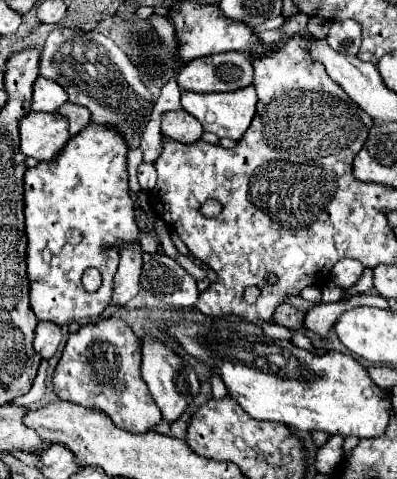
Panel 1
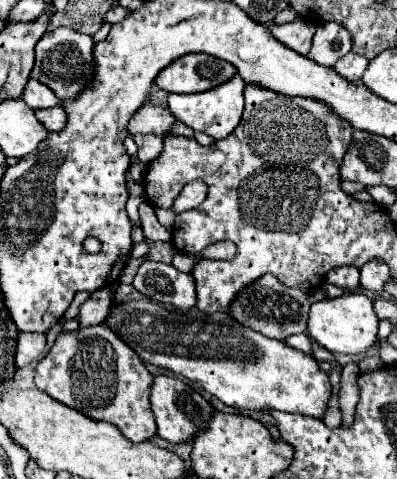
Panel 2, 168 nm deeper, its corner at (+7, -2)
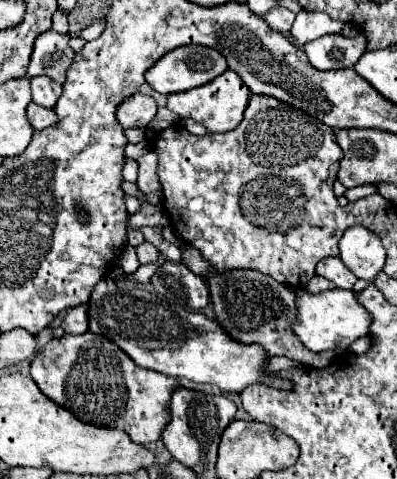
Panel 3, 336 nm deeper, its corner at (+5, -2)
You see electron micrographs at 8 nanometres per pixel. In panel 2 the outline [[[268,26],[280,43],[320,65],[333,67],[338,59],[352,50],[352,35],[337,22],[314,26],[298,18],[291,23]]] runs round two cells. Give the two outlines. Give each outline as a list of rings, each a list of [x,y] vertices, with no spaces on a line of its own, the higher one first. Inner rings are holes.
[[[298,18],[291,23],[284,23],[283,25],[271,23],[268,26],[272,35],[274,35],[280,43],[292,49],[292,51],[296,51],[296,53],[302,56],[311,54],[313,35],[317,28],[314,24],[306,23],[306,21]]]
[[[327,22],[317,25],[313,35],[313,43],[309,59],[320,65],[333,67],[338,59],[351,52],[352,35],[344,25]]]

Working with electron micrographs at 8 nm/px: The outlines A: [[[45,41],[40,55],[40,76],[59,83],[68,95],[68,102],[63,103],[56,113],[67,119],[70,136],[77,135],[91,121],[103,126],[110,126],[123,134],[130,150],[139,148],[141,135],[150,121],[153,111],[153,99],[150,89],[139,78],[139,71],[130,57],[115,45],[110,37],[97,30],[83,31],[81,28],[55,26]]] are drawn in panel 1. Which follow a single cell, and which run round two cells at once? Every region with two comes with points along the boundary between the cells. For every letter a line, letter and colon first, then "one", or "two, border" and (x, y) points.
A: two, border (68, 102), (81, 104), (90, 113), (92, 120)

